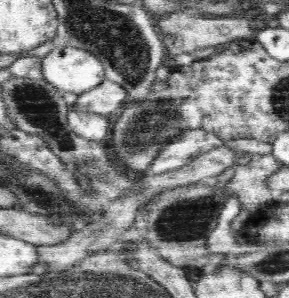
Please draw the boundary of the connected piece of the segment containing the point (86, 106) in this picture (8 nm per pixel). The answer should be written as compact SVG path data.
M105 78L98 86L81 92L78 96L72 108L106 116L106 114L112 114L114 110L119 110L120 104L127 97L127 92L123 85Z

